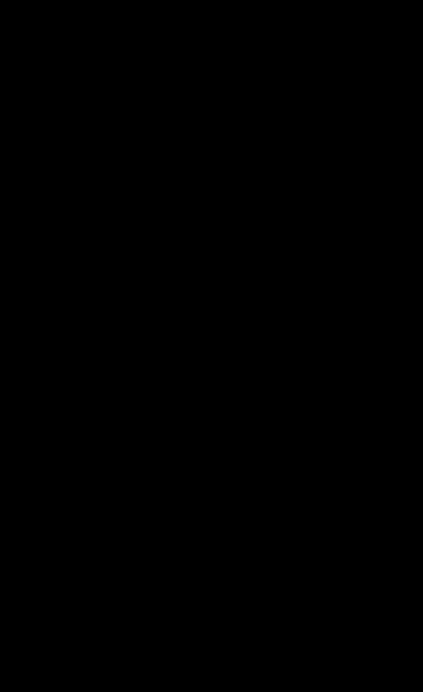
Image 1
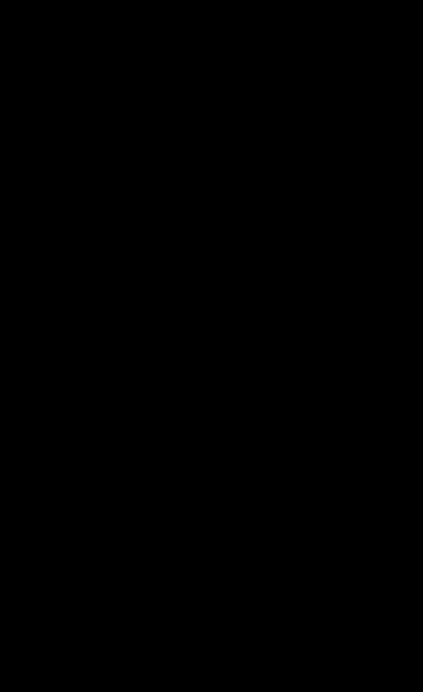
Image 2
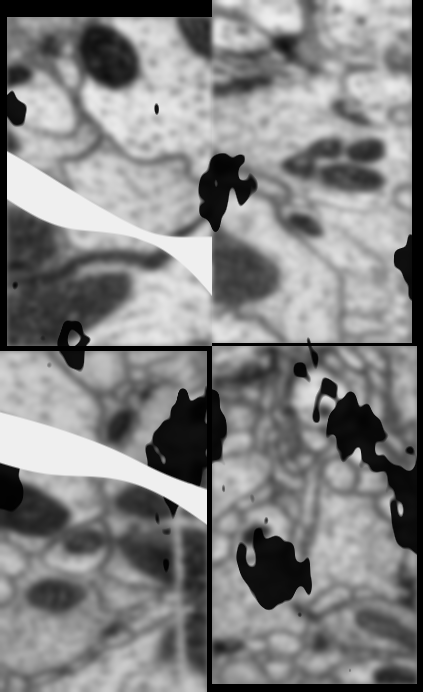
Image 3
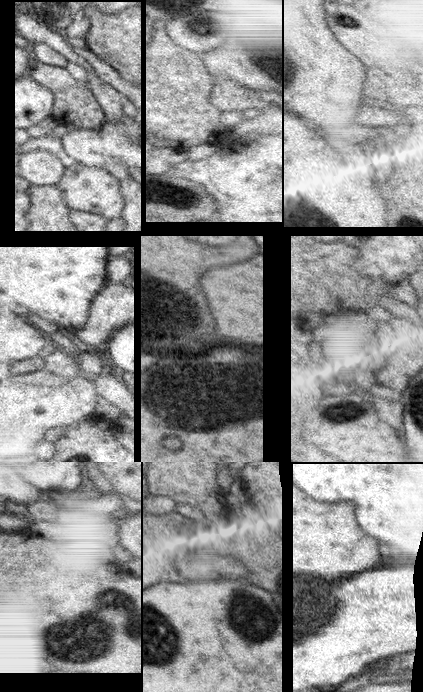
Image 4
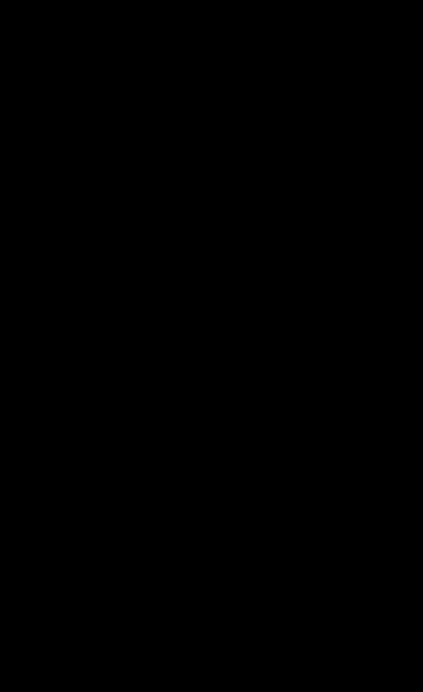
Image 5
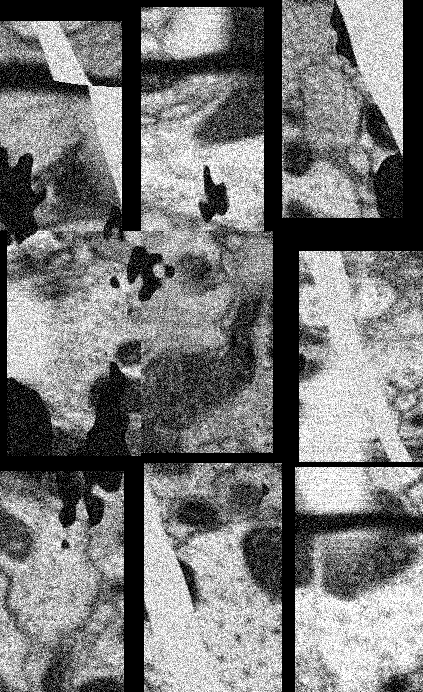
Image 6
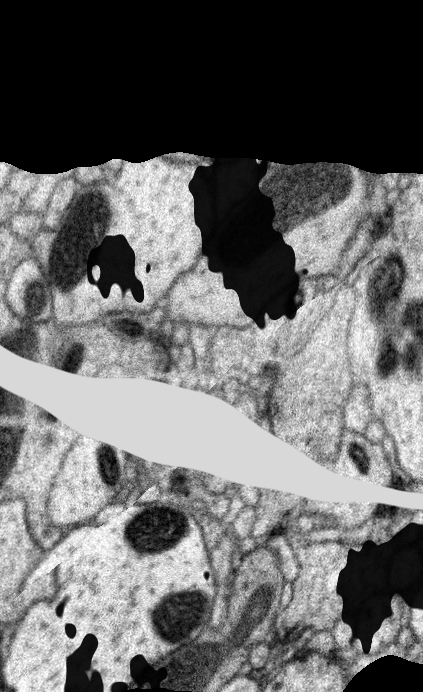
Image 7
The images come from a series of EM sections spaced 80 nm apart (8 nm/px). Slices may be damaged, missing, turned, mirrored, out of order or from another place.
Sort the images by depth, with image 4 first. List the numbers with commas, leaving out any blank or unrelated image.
4, 7, 3, 6

